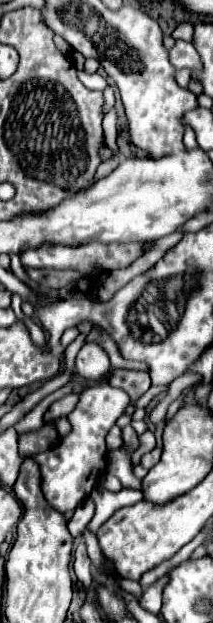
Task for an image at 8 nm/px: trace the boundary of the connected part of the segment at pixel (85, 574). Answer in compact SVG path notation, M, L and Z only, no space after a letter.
M83 541L75 547L75 563L73 563L73 571L75 571L77 579L79 579L85 587L91 587L91 585L93 585L93 575L91 575L91 559L87 557L85 543L83 543Z

